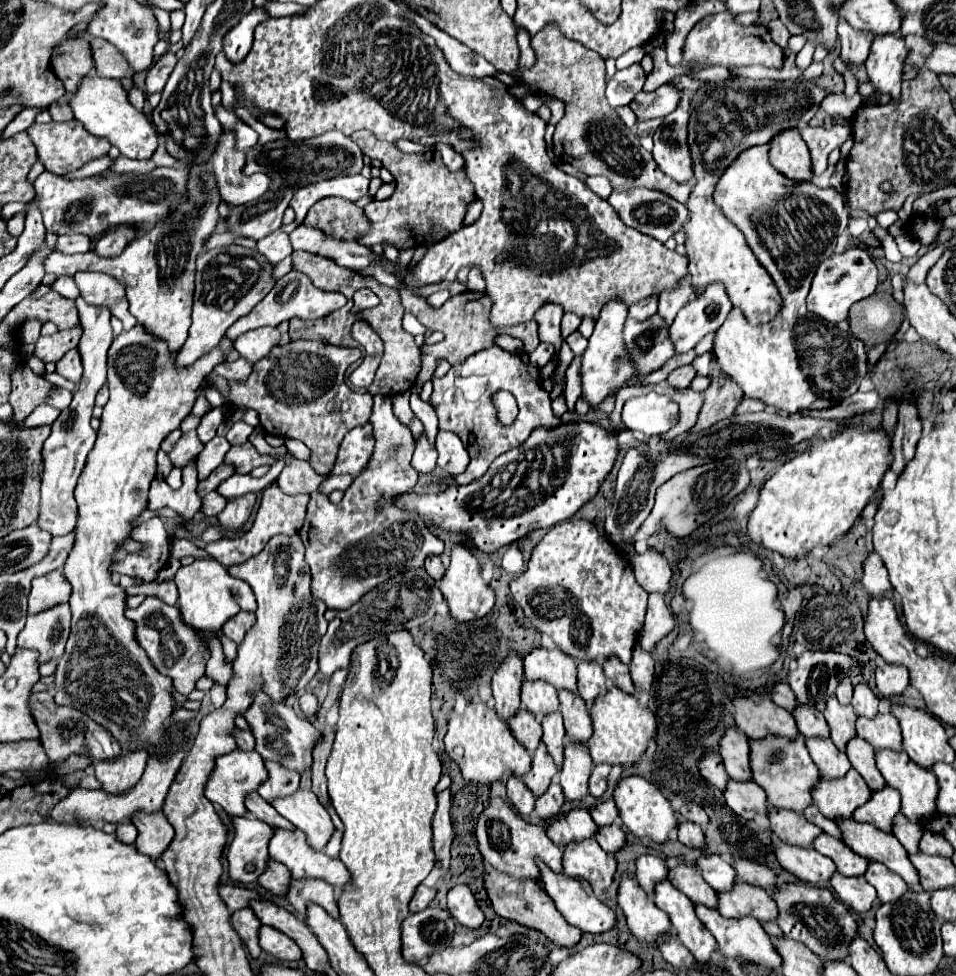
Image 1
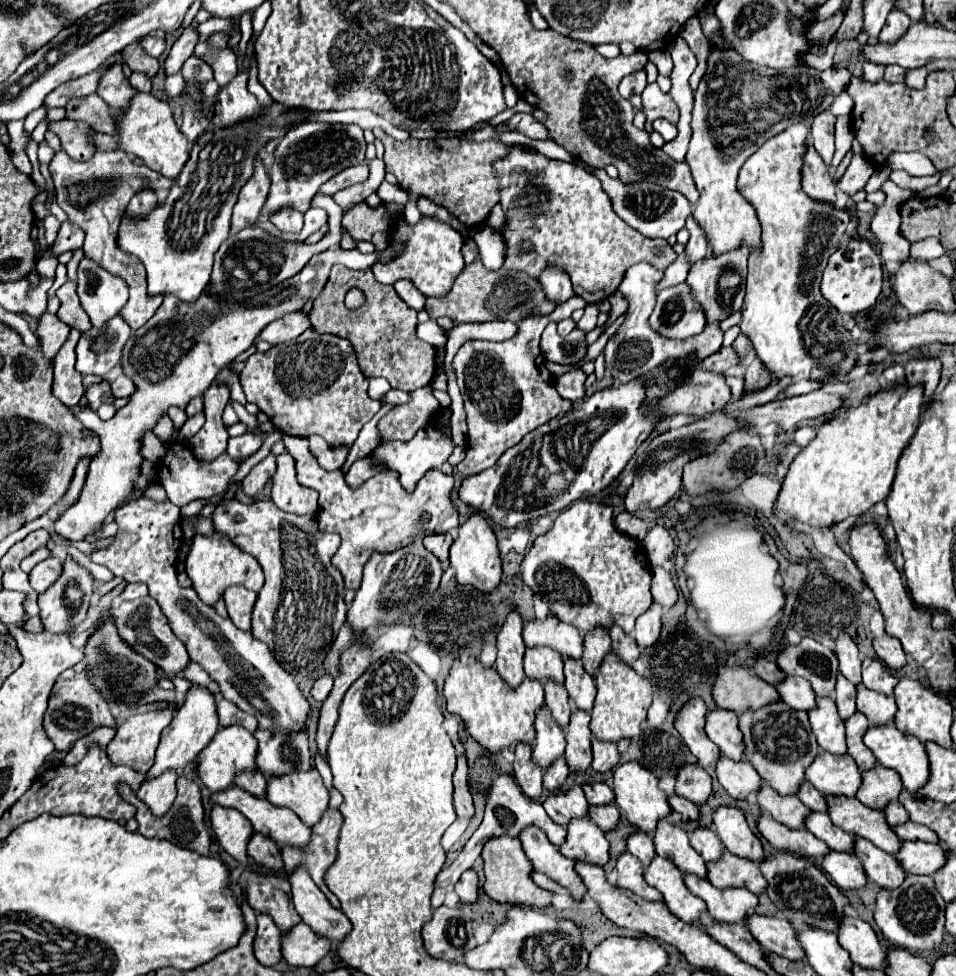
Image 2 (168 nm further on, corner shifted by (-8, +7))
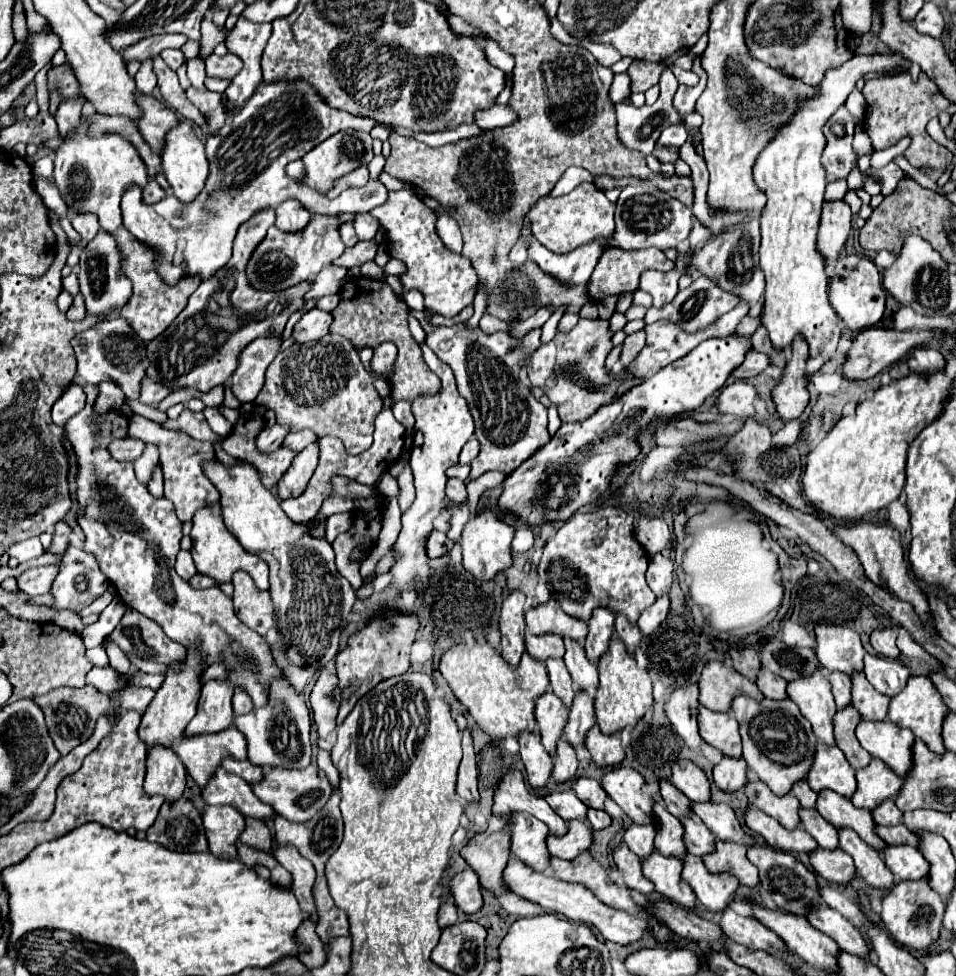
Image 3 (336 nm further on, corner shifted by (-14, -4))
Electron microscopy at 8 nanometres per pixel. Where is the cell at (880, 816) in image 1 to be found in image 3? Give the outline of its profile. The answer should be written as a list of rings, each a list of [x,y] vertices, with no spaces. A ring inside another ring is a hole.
[[[872,759],[872,763],[860,771],[856,771],[858,789],[850,799],[856,807],[872,811],[878,803],[886,799],[894,799],[902,789],[902,779],[890,771],[880,759]]]

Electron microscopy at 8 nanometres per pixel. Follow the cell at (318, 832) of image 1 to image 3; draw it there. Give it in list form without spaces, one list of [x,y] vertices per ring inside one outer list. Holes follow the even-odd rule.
[[[310,765],[308,769],[302,769],[302,771],[292,771],[284,767],[268,769],[264,773],[264,779],[252,789],[262,803],[268,803],[270,807],[274,807],[274,811],[280,817],[290,819],[292,823],[306,823],[306,819],[312,819],[328,803],[332,795],[332,787],[326,779],[326,773],[316,765]]]

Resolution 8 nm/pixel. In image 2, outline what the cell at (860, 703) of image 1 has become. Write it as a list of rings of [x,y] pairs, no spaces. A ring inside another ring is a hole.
[[[862,658],[862,684],[866,688],[872,688],[876,692],[890,696],[894,686],[898,684],[898,678],[892,676],[892,670],[884,668],[884,664],[880,660]]]

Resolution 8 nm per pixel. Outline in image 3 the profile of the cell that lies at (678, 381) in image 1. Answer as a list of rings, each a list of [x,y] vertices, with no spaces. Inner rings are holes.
[[[748,351],[744,361],[734,369],[732,377],[734,379],[748,379],[748,377],[756,377],[758,373],[762,373],[768,367],[768,357],[764,353],[758,351]]]

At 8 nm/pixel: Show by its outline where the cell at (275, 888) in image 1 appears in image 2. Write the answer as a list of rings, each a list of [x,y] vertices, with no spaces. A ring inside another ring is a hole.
[[[254,832],[248,842],[248,856],[252,856],[260,868],[272,868],[272,872],[282,870],[282,856],[280,848],[274,844],[274,840],[268,840],[268,836]]]

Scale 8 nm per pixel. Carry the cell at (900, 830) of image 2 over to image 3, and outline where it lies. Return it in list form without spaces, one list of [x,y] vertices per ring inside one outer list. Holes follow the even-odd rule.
[[[896,825],[896,827],[876,827],[876,833],[888,843],[888,845],[912,845],[918,847],[920,837],[910,831],[906,825]]]

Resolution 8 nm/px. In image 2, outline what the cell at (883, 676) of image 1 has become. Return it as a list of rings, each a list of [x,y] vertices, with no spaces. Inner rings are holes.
[[[884,634],[882,638],[874,638],[874,650],[878,654],[878,658],[890,668],[890,670],[898,670],[906,664],[906,654],[902,650],[900,640]]]

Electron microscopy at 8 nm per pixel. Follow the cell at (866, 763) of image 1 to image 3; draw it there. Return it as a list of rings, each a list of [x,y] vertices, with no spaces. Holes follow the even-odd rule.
[[[850,705],[844,711],[838,711],[834,717],[834,737],[836,737],[836,745],[844,751],[848,763],[852,765],[852,769],[862,769],[870,763],[872,755],[868,755],[868,751],[862,751],[862,745],[858,743],[854,731],[858,727],[858,723],[862,721],[862,717],[858,715],[858,711]]]

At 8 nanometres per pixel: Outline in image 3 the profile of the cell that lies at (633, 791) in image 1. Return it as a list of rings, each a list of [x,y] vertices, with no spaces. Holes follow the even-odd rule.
[[[616,767],[600,783],[634,823],[654,823],[654,797],[644,791],[644,777],[638,771]]]

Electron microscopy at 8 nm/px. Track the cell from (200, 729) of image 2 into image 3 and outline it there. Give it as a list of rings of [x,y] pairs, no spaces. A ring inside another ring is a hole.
[[[208,681],[202,685],[198,711],[188,723],[184,737],[212,735],[228,729],[234,721],[232,713],[232,685],[228,681]]]

